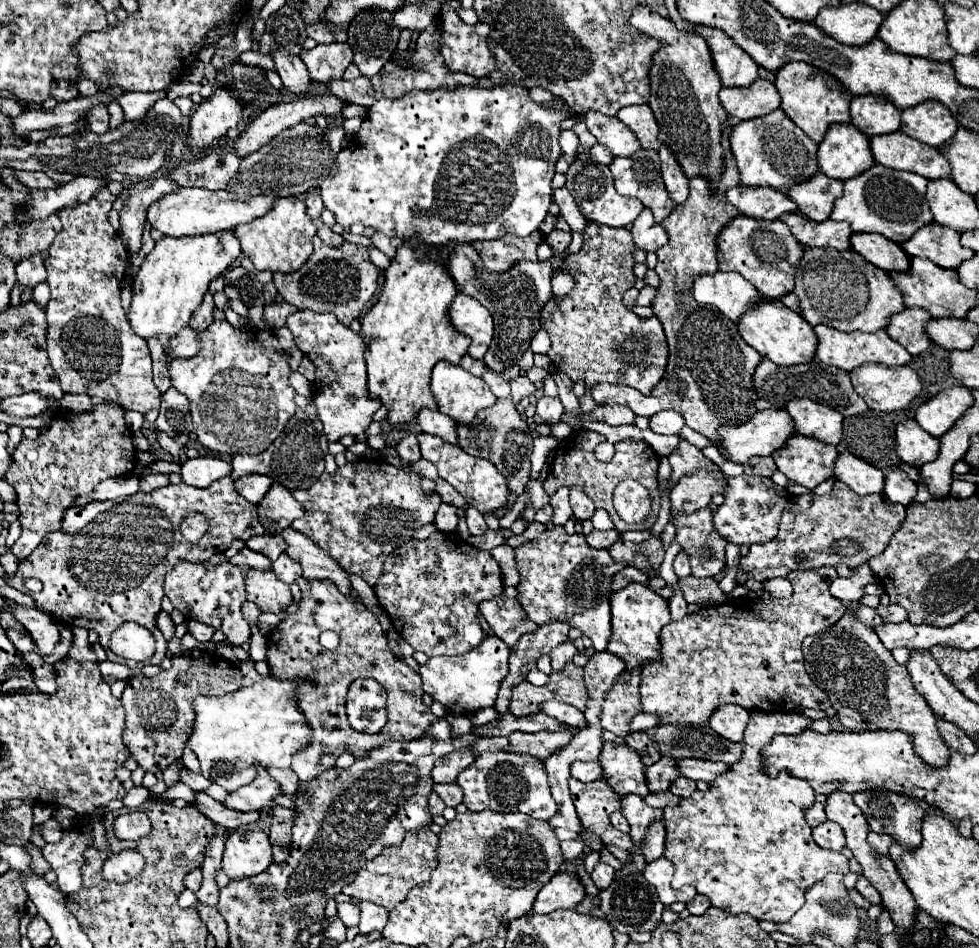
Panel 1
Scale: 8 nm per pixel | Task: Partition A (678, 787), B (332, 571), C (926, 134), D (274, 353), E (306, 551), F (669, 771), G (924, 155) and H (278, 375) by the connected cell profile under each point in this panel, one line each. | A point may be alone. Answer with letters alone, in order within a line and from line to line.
A
B E
C
D H
F
G

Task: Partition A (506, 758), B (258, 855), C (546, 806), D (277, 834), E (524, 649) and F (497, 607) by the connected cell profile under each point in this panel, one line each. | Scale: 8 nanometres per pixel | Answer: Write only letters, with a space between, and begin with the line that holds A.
A C
B
D
E
F

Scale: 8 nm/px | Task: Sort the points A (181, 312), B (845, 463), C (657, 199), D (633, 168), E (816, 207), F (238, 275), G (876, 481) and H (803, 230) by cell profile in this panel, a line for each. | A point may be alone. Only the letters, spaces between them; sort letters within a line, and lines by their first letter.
A
B G
C D
E
F
H

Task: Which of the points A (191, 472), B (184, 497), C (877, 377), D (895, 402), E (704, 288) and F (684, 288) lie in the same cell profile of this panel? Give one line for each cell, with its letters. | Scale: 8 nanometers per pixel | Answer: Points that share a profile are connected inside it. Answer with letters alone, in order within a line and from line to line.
A
B
C D
E
F

